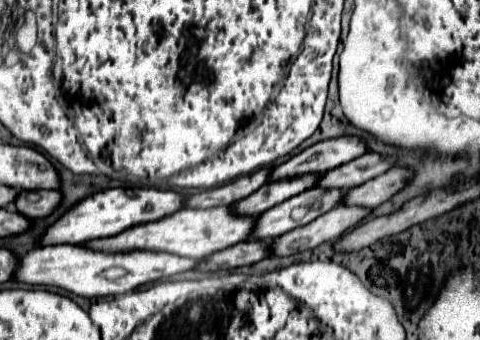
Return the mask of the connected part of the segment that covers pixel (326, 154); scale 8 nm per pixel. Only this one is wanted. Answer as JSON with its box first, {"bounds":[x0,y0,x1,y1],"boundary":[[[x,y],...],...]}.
{"bounds":[267,137,365,183],"boundary":[[[339,137],[327,139],[311,145],[299,155],[291,157],[287,163],[275,167],[269,173],[267,183],[275,183],[281,179],[293,179],[307,173],[323,173],[337,165],[343,165],[365,153],[365,143],[357,137]]]}

